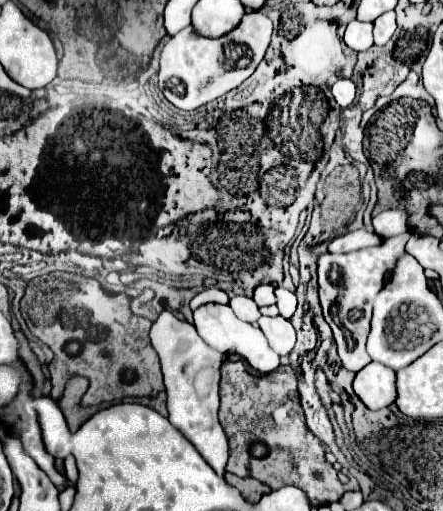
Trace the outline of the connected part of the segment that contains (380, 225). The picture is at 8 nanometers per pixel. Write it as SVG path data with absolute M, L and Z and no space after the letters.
M387 210L387 212L381 212L373 218L373 228L379 236L397 236L397 234L403 234L403 232L409 232L409 226L407 226L407 212L403 210Z

